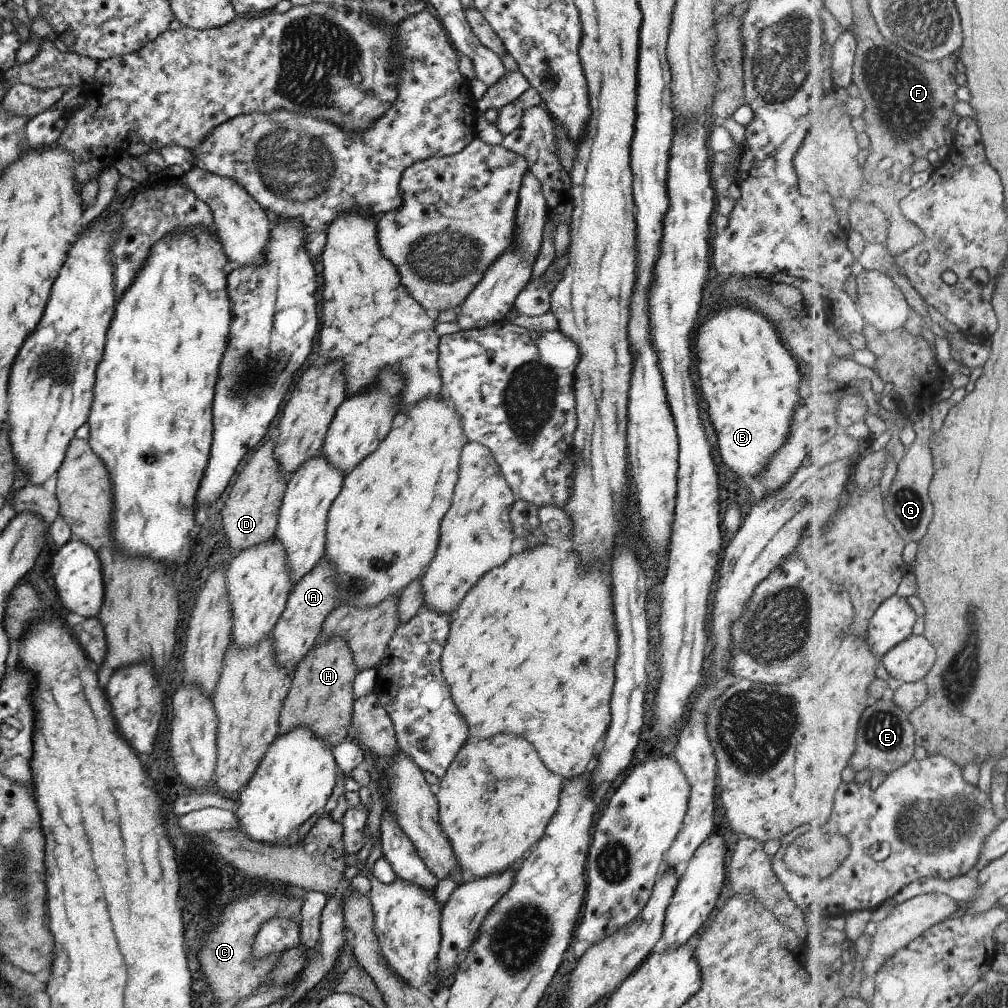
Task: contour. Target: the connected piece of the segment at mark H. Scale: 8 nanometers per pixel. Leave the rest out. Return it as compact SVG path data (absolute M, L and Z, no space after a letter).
M331 635L326 639L320 637L293 669L291 684L278 716L278 734L286 733L290 728L303 725L311 729L316 737L323 739L332 749L339 742L346 740L353 702L351 685L357 674L346 640L339 635Z

